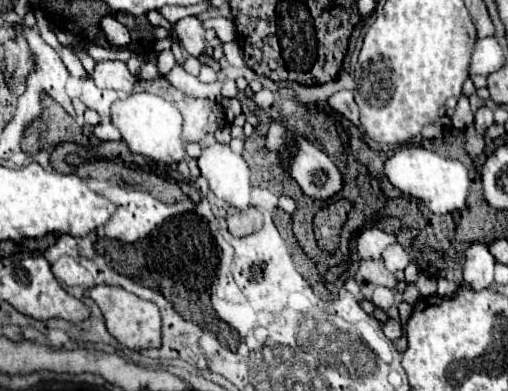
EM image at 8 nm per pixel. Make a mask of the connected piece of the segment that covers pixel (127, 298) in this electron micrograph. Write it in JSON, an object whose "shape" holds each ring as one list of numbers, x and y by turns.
{"shape":[[95,285,89,289,89,297,99,305,105,323,107,323,107,331,125,347,141,351,141,349,151,349,151,347,161,347,161,315,159,315,159,307,151,301,145,301,129,291,125,291,123,287,115,287,115,285]]}

